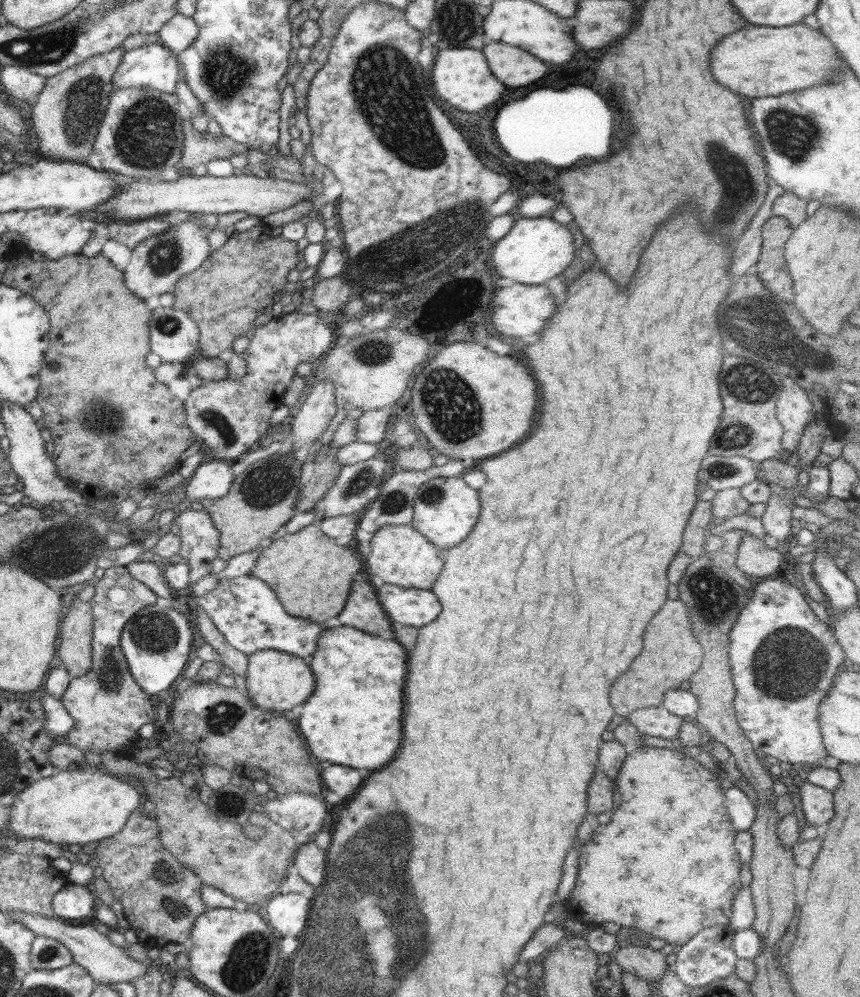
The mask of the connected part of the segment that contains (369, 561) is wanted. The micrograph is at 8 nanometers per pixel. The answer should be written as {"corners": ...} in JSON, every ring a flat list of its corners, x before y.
{"corners":[[384,525,369,542,370,555,365,559,365,577,380,577,384,583,405,589,431,590,443,567,443,552,410,525]]}

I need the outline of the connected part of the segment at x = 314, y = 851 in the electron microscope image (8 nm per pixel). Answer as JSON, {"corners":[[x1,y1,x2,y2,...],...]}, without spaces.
{"corners":[[311,840,298,848,292,863,304,881,312,886,318,886,324,878,326,859,326,850,318,848]]}

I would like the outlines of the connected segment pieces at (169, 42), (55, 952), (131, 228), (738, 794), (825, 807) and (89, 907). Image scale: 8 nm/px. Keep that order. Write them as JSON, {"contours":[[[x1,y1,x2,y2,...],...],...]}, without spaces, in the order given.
{"contours":[[[175,14,157,32,161,38,160,43,172,50,174,54,186,50,198,36,198,26,192,17,183,14]],[[36,935,31,946,32,969,55,970,74,963,68,948,56,939]],[[152,216,144,220,136,220,134,224,124,224,124,222,112,222,108,226,108,238,116,240,120,244,125,244,133,249,146,238,152,238,157,234,162,236,172,226,172,223,162,221,159,216]],[[739,787,724,790,724,806,731,824,740,832,748,832,756,816,755,806]],[[806,781,799,786,798,794,807,823,822,830,835,815,833,792]],[[70,883,62,888,52,899,52,906,55,917,86,918,94,913,97,902,93,894,83,885]]]}

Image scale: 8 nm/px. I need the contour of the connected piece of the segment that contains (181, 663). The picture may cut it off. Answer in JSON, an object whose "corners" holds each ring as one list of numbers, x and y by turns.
{"corners":[[148,605,132,615,123,626,120,639,131,675,149,695,165,694,166,689,187,667,192,629,185,616,173,608]]}

